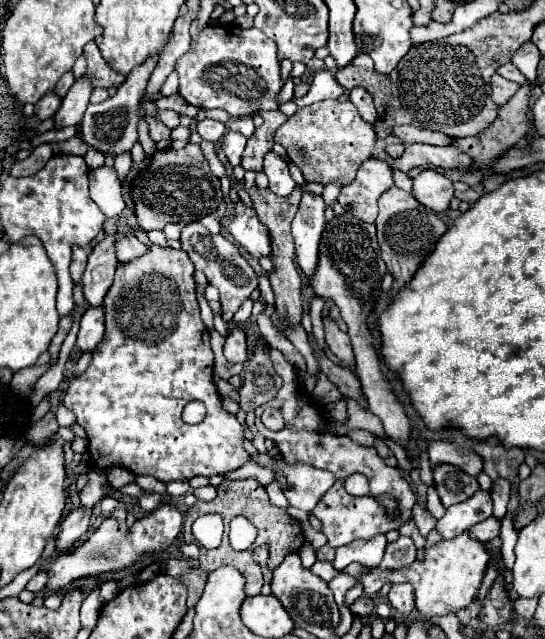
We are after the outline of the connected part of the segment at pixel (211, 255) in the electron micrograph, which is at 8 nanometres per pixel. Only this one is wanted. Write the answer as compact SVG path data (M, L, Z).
M199 221L189 223L181 231L181 249L191 257L195 267L203 271L209 279L209 285L215 285L221 293L221 307L223 307L223 321L229 323L241 303L249 299L249 295L257 289L257 275L253 267L247 263L245 255L239 251L239 247L231 241L227 241L223 235L211 235Z

